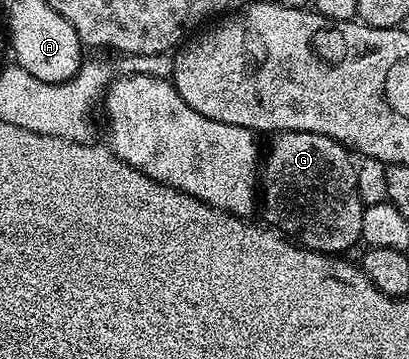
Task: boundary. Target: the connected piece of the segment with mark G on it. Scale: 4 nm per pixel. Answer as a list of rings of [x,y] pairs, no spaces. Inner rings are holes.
[[[286,129],[277,132],[269,141],[272,142],[268,149],[266,145],[262,164],[258,169],[258,213],[264,216],[263,224],[316,253],[343,255],[346,247],[352,246],[362,237],[362,217],[365,209],[358,195],[357,162],[352,161],[353,154],[340,142],[310,131]]]

